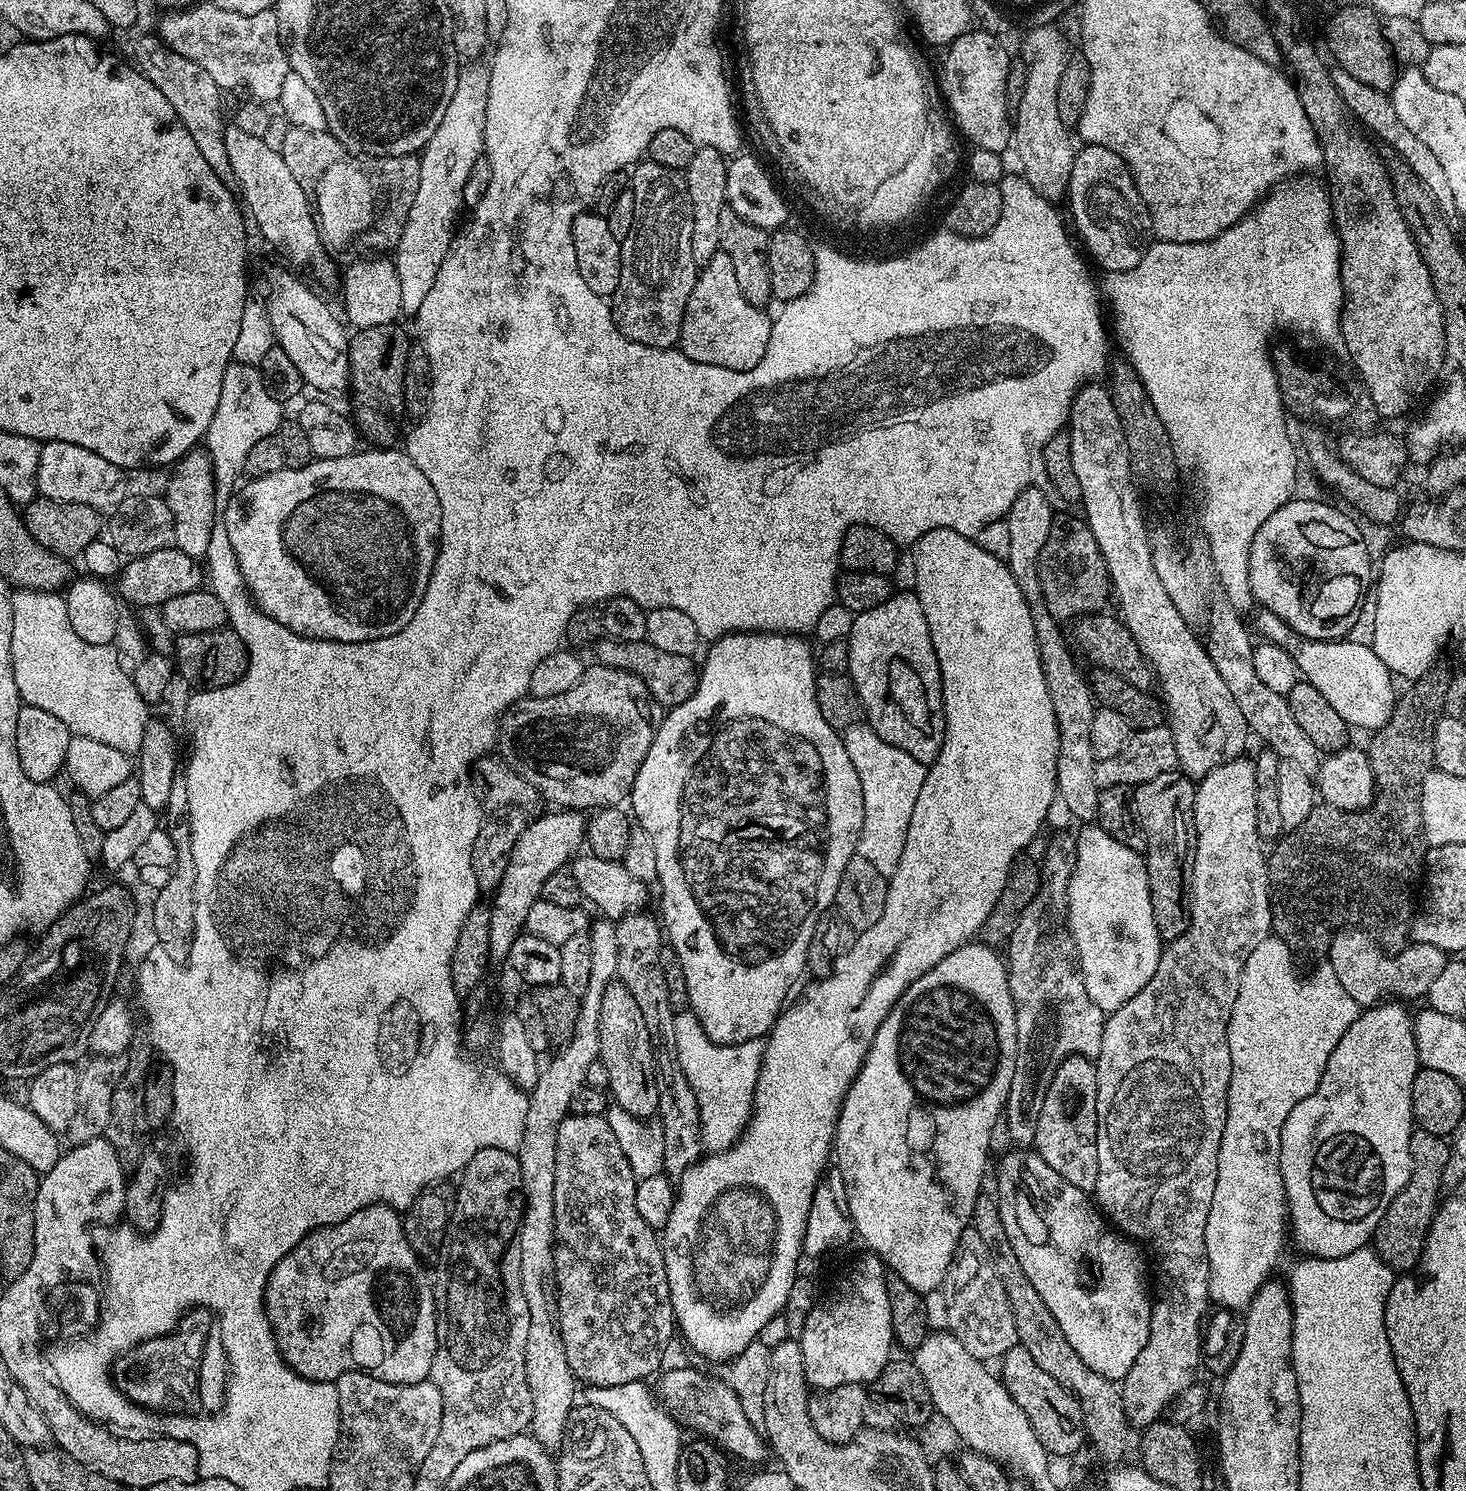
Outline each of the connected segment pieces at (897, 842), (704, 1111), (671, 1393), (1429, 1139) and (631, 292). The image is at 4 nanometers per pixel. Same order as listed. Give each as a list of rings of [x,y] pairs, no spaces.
[[[861,722],[843,729],[842,739],[854,770],[858,770],[858,782],[864,799],[864,825],[860,831],[858,854],[866,862],[874,862],[878,870],[891,878],[898,870],[898,858],[906,846],[906,830],[910,826],[910,814],[914,814],[914,802],[922,791],[922,782],[926,782],[927,767],[918,758],[910,758],[906,750],[890,746],[872,729],[872,725]]]
[[[690,1010],[676,1012],[674,1018],[674,1046],[678,1046],[678,1062],[686,1070],[686,1079],[698,1098],[700,1135],[709,1153],[725,1152],[744,1135],[752,1119],[752,1105],[756,1103],[756,1083],[764,1061],[763,1039],[741,1044],[719,1044],[702,1030],[698,1018]]]
[[[672,1368],[666,1372],[659,1377],[658,1400],[677,1421],[686,1426],[689,1424],[696,1431],[693,1433],[715,1444],[729,1457],[737,1456],[748,1464],[756,1464],[752,1466],[763,1465],[760,1463],[769,1459],[770,1449],[765,1437],[757,1425],[752,1424],[750,1418],[746,1418],[742,1402],[738,1402],[738,1394],[734,1394],[731,1386],[715,1375],[707,1376],[696,1368]]]
[[[1413,1127],[1410,1134],[1410,1158],[1410,1178],[1394,1202],[1390,1202],[1386,1214],[1382,1214],[1371,1239],[1380,1260],[1386,1262],[1386,1266],[1390,1266],[1397,1274],[1411,1273],[1422,1258],[1424,1243],[1432,1228],[1432,1221],[1436,1219],[1438,1201],[1442,1196],[1440,1183],[1442,1173],[1446,1171],[1446,1162],[1450,1159],[1450,1143],[1443,1136],[1430,1134],[1430,1130]]]
[[[653,160],[637,163],[631,172],[634,226],[620,246],[620,277],[610,297],[612,320],[627,340],[670,348],[680,343],[682,318],[698,271],[690,246],[694,222],[688,187],[677,169],[658,166]]]

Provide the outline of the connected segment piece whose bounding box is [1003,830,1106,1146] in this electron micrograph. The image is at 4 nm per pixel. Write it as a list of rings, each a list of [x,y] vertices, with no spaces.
[[[1071,831],[1057,832],[1048,840],[1045,857],[1040,865],[1040,889],[1038,894],[1022,910],[1018,918],[1018,926],[1014,926],[1014,934],[1010,934],[1006,945],[1006,967],[1010,998],[1016,1011],[1016,1029],[1018,1030],[1018,1050],[1014,1078],[1010,1082],[1008,1107],[1004,1110],[1003,1119],[1008,1120],[1008,1136],[1013,1145],[1028,1146],[1036,1139],[1036,1123],[1042,1110],[1042,1102],[1046,1098],[1046,1090],[1062,1062],[1067,1056],[1087,1056],[1095,1058],[1102,1046],[1102,1030],[1106,1019],[1105,1012],[1086,994],[1086,986],[1082,982],[1080,962],[1076,958],[1076,943],[1072,932],[1068,929],[1068,891],[1070,878],[1076,869],[1078,850],[1076,838]]]

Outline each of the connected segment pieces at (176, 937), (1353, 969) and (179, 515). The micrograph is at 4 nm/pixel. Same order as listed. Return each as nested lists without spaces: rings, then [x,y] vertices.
[[[177,790],[172,793],[166,809],[169,824],[166,830],[174,842],[176,851],[176,866],[166,886],[155,889],[152,900],[152,928],[156,931],[155,938],[161,945],[173,954],[180,954],[192,943],[194,930],[194,910],[196,909],[196,871],[194,870],[194,846],[192,845],[192,831],[186,819],[188,815],[188,793]]]
[[[1344,936],[1336,940],[1332,947],[1334,974],[1338,982],[1342,982],[1342,990],[1354,998],[1362,1006],[1371,1006],[1381,998],[1395,998],[1400,1002],[1409,1002],[1427,997],[1430,982],[1438,978],[1442,968],[1449,962],[1449,957],[1438,946],[1409,943],[1397,957],[1385,954],[1376,956],[1376,952],[1356,952],[1352,948],[1352,940],[1344,940]]]
[[[203,447],[191,448],[188,453],[176,461],[171,469],[172,477],[168,480],[168,489],[162,492],[164,501],[168,503],[168,509],[174,521],[175,547],[181,548],[188,556],[203,558],[206,548],[210,546],[210,534],[218,527],[218,497],[216,494],[216,475],[212,469],[212,460],[208,457]]]

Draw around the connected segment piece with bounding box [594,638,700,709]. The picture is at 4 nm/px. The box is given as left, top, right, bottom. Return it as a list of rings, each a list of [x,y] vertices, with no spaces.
[[[601,638],[594,645],[595,652],[595,663],[604,664],[608,668],[626,670],[642,678],[652,699],[665,709],[675,708],[677,704],[686,702],[686,698],[694,694],[696,684],[700,681],[698,664],[693,657],[658,650],[658,646],[648,643],[647,639],[638,642],[622,642],[611,638]]]

